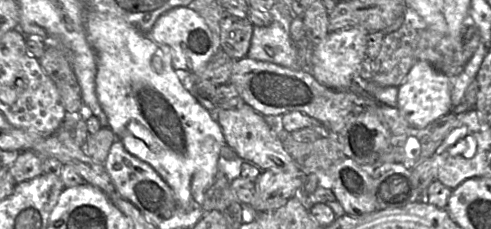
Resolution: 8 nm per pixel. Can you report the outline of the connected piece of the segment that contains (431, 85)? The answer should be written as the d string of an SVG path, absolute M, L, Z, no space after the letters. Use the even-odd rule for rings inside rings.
M418 60L398 87L397 109L414 128L423 128L453 110L451 78L426 61Z

